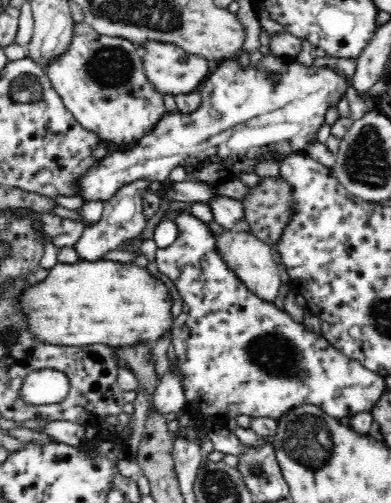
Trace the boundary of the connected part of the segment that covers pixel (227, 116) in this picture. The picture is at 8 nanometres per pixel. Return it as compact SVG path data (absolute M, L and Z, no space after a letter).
M271 53L267 58L258 57L252 65L246 70L242 71L237 59L230 59L229 61L221 62L221 65L216 72L210 74L205 82L201 85L199 89L201 94L201 105L196 112L189 114L188 116L181 115L179 111L176 110L173 114L165 114L161 120L159 120L157 127L150 133L147 137L144 137L137 145L127 149L114 151L111 154L105 155L103 158L99 159L94 165L89 166L87 170L84 170L75 180L74 180L74 194L81 198L83 203L85 202L101 202L103 204L107 203L118 189L123 188L126 184L133 182L134 180L139 180L147 177L147 179L152 182L163 182L173 168L177 165L185 166L188 172L186 180L193 182L211 182L213 184L219 183L221 180L227 178L237 178L239 172L253 171L253 159L255 154L259 154L263 151L280 151L282 154L280 160L285 155L289 153L304 153L305 146L311 142L311 140L317 140L317 132L322 124L325 123L325 114L331 105L337 106L337 103L341 96L345 96L347 86L345 85L345 79L341 75L337 75L335 71L331 71L331 68L315 67L315 66L305 66L299 65L294 58L284 59L282 57L277 57Z

